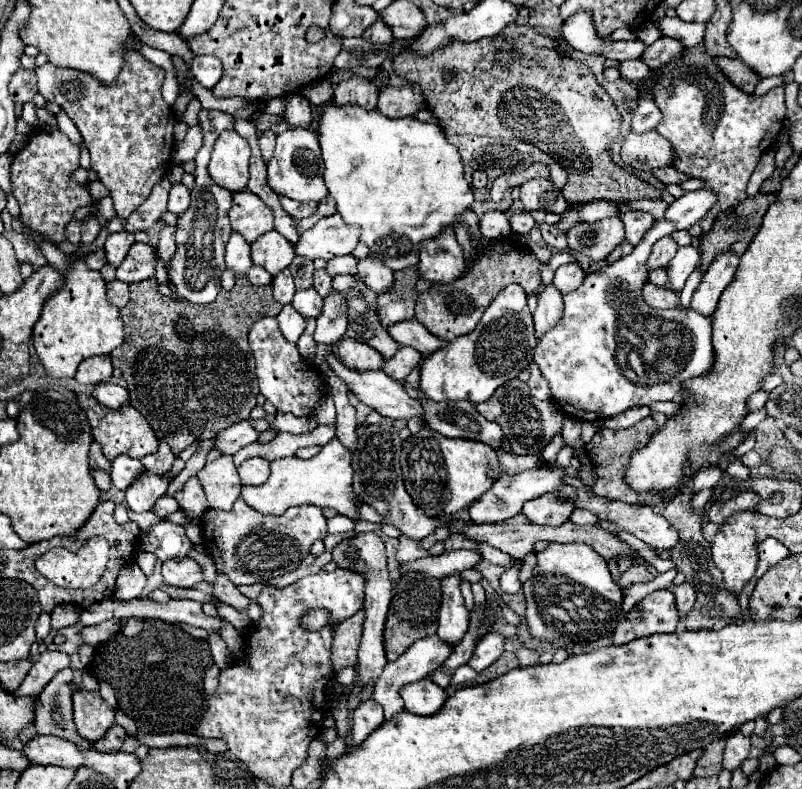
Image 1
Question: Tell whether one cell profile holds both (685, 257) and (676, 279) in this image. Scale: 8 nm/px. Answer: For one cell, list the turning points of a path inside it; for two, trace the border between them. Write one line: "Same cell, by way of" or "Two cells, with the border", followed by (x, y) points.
Same cell, by way of (678, 268)

